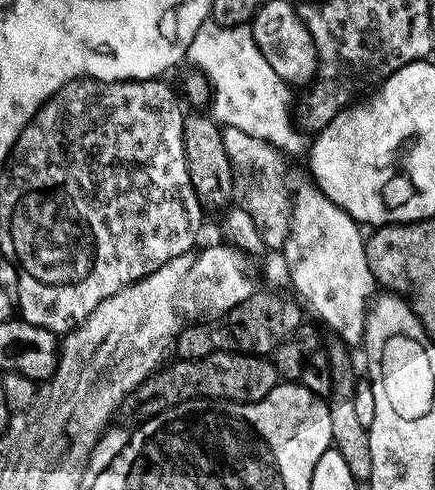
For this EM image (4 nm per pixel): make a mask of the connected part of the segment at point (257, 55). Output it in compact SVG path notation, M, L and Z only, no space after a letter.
M209 18L194 34L185 57L188 64L194 64L193 67L208 79L210 116L221 126L239 128L250 136L270 142L285 155L303 155L309 149L309 137L295 126L294 116L292 118L288 110L291 89L267 63L253 38L251 25L222 27Z

